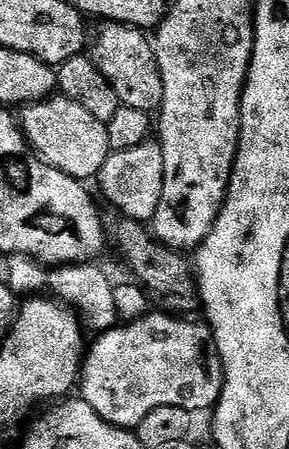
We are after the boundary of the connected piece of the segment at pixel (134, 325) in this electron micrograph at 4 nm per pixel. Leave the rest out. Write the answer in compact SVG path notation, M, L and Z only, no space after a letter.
M149 313L138 320L123 322L121 325L114 327L111 331L101 332L97 336L98 340L94 344L89 344L88 350L85 352L82 360L82 374L80 376L80 395L86 400L88 405L92 405L92 409L96 409L96 413L100 413L100 417L104 421L108 421L117 427L127 429L136 429L140 425L140 421L144 421L144 417L148 417L148 413L152 413L152 409L160 409L164 405L176 405L180 409L191 413L199 413L198 411L209 412L218 403L218 398L222 392L222 358L218 355L218 347L214 343L214 333L209 329L204 329L201 322L189 323L191 320L186 317L179 317L173 313L161 313L155 315Z

